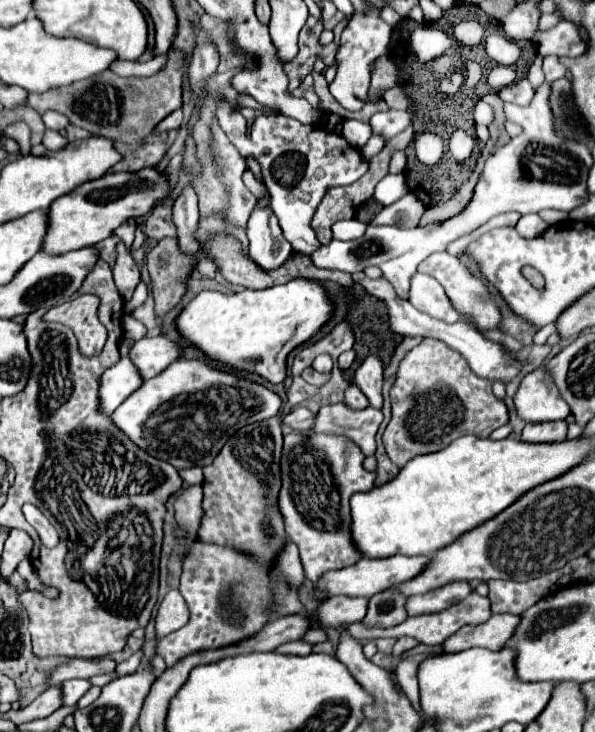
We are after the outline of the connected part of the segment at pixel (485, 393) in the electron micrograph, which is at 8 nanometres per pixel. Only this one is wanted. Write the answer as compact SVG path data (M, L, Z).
M423 339L403 357L389 397L393 415L383 433L383 445L399 467L415 455L447 447L461 435L485 439L493 429L507 423L507 407L493 397L491 381L477 377L459 353L437 339Z

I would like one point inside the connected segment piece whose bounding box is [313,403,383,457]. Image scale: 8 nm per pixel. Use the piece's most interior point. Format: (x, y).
(360, 427)

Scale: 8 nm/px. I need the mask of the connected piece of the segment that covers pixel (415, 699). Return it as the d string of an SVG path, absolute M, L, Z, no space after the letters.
M417 655L417 657L401 659L399 667L395 669L395 677L397 677L401 689L405 691L405 695L411 699L411 703L413 703L417 713L421 713L421 709L419 709L419 687L417 687L417 667L419 667L419 663L425 657L427 655Z

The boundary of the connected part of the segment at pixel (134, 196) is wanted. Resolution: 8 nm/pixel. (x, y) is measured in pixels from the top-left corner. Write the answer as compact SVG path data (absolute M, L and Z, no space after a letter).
M151 167L135 173L107 173L95 181L87 181L51 203L47 217L47 237L43 237L41 251L49 255L61 255L95 245L107 239L129 217L139 219L141 215L145 215L167 195L169 189L165 177Z

